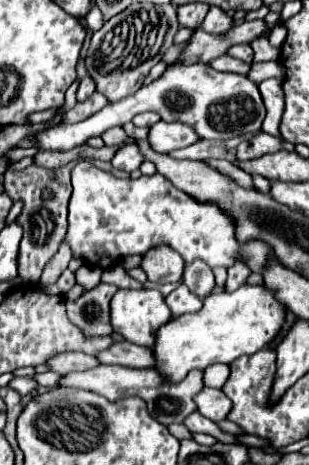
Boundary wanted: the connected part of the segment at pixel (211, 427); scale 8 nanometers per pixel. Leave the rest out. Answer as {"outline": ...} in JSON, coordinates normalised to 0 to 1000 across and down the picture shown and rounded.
{"outline":[[[641,886],[602,895],[595,916],[602,916],[615,929],[686,933],[699,946],[712,946],[712,951],[725,951],[725,955],[731,955],[731,951],[738,951],[738,955],[757,955],[757,951],[764,951],[764,946],[757,946],[757,933],[731,933],[731,929],[706,925],[706,916],[699,916],[693,908],[680,908],[673,899],[654,899],[654,890],[641,890]]]}

